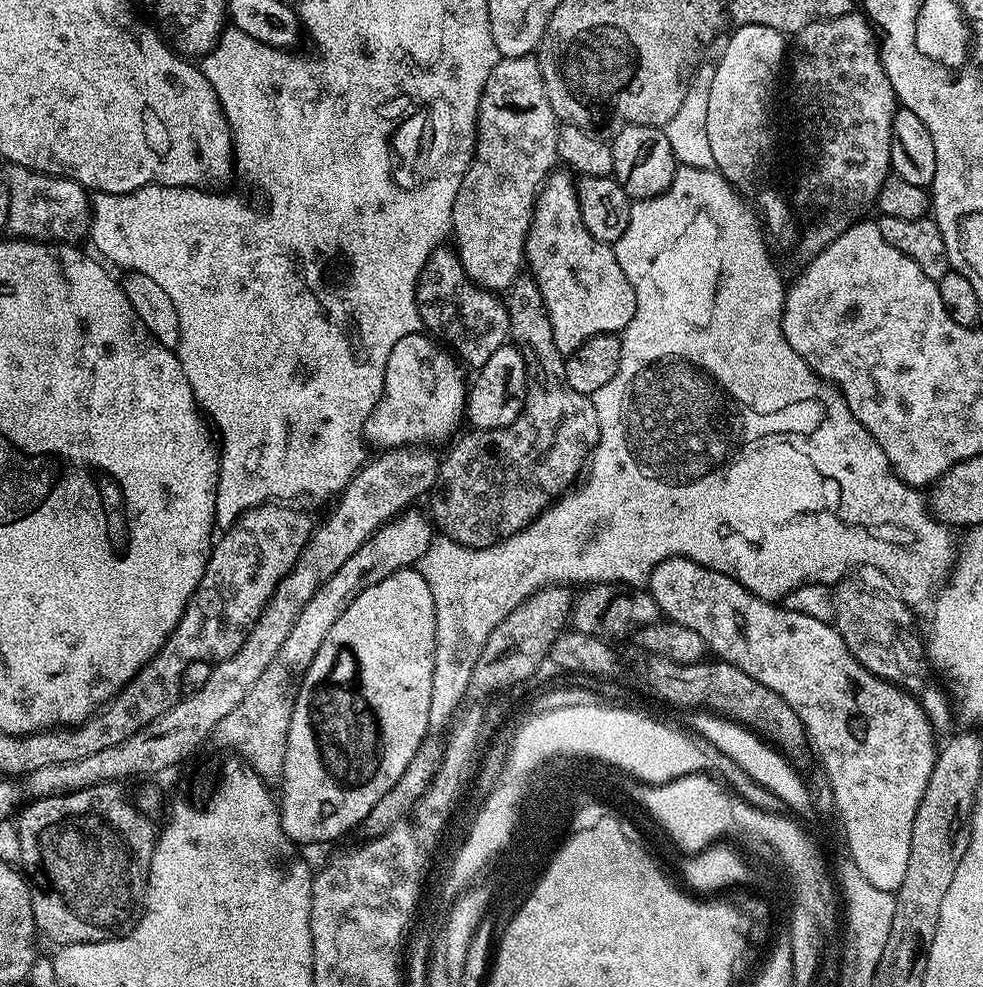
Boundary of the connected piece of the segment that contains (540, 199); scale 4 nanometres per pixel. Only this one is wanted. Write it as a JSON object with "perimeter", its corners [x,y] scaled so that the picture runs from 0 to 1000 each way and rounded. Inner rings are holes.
{"perimeter":[[[563,173],[545,200],[533,261],[536,275],[551,298],[551,306],[555,306],[564,351],[570,357],[584,358],[592,347],[605,340],[634,337],[641,322],[645,322],[645,290],[633,278],[626,254],[596,233],[590,220],[586,188],[577,173]]]}

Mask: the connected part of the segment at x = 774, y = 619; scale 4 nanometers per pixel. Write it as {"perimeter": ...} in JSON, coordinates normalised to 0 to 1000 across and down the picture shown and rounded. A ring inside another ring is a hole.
{"perimeter":[[[681,563],[673,568],[663,580],[657,596],[679,627],[706,638],[706,642],[714,642],[725,666],[751,675],[751,679],[787,699],[787,703],[795,705],[804,719],[812,723],[822,744],[823,755],[827,759],[830,757],[834,774],[842,785],[846,811],[859,838],[857,851],[865,857],[875,887],[889,899],[916,900],[926,865],[930,825],[934,813],[938,813],[938,804],[942,804],[942,792],[946,792],[954,761],[953,743],[949,741],[937,710],[875,674],[843,629],[824,626],[824,622],[816,622],[809,616],[771,606],[747,586],[722,578],[699,563]]]}

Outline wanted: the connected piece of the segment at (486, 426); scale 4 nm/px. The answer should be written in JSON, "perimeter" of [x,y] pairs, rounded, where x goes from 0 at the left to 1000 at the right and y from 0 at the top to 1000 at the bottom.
{"perimeter":[[[513,348],[498,364],[479,382],[478,392],[474,397],[474,426],[477,426],[481,435],[493,438],[494,436],[507,436],[519,432],[523,424],[533,410],[535,395],[537,394],[537,372],[533,370],[533,364],[524,349]]]}

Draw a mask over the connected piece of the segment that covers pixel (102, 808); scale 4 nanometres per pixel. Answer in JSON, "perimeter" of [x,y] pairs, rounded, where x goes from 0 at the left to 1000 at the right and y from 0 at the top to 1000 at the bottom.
{"perimeter":[[[118,792],[97,794],[65,806],[43,806],[19,820],[20,832],[14,835],[20,848],[18,875],[31,889],[35,934],[44,947],[46,944],[51,951],[58,952],[58,957],[113,952],[129,944],[146,919],[146,902],[161,843],[137,814],[126,812],[122,798],[125,797]]]}

